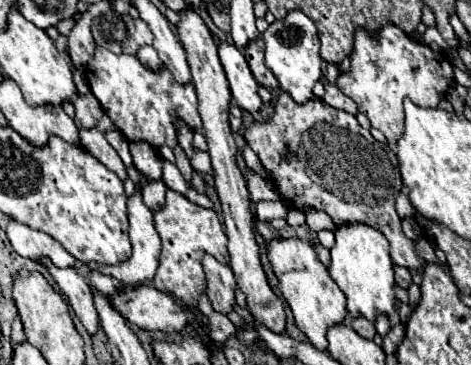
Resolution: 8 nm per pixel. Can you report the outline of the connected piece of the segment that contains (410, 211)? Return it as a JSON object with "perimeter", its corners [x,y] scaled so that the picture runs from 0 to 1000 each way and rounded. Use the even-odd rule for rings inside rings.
{"perimeter":[[[849,529],[845,545],[841,545],[841,578],[845,578],[849,595],[875,595],[879,589],[879,567],[858,529]]]}

